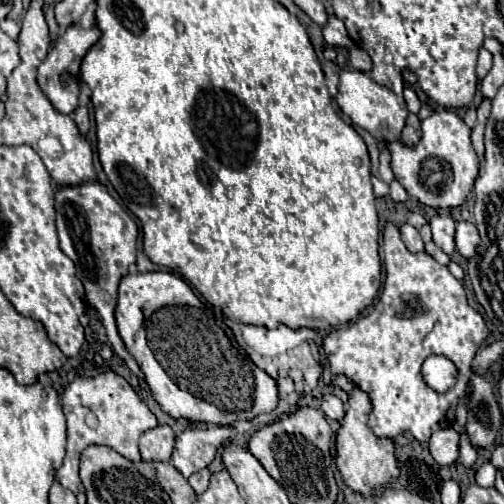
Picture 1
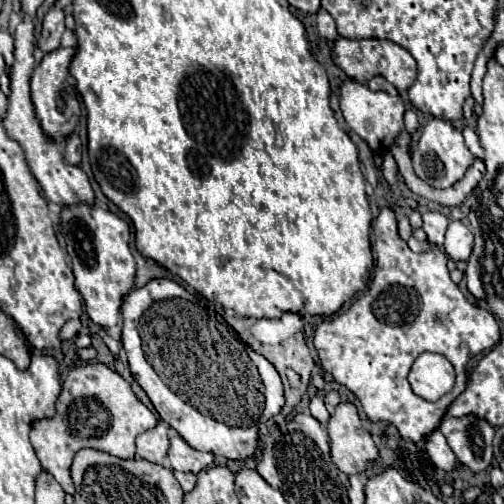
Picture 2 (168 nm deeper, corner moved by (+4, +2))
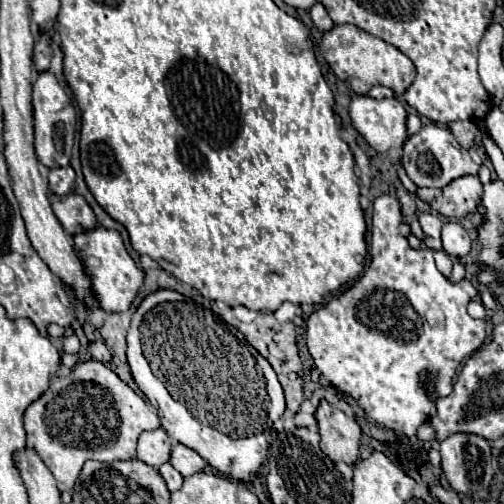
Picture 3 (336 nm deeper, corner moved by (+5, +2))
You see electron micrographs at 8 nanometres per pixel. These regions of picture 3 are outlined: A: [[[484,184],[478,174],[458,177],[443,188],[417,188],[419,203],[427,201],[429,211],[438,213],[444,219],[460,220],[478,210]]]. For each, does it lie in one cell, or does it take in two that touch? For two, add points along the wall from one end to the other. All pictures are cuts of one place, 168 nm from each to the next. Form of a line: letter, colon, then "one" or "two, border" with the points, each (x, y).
A: one

